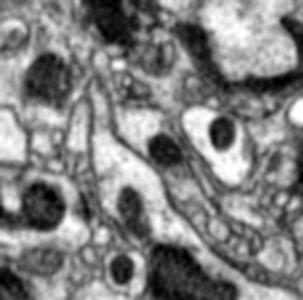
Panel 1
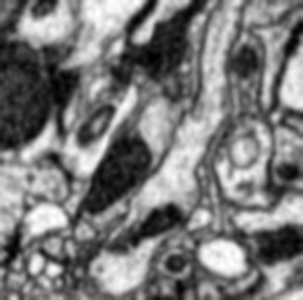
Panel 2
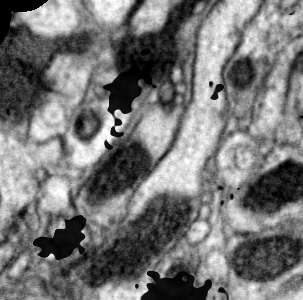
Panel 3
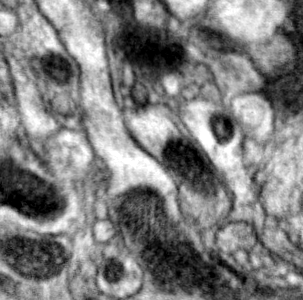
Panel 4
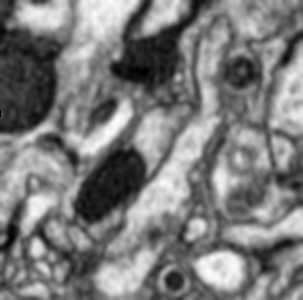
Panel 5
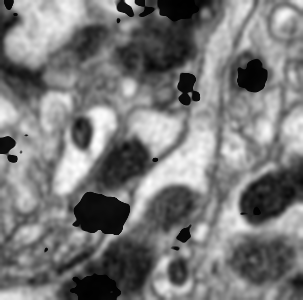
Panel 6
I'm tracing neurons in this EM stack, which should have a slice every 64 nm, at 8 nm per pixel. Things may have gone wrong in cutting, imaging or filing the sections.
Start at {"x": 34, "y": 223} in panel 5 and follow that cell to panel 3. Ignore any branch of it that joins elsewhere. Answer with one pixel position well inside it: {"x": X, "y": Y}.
{"x": 54, "y": 197}

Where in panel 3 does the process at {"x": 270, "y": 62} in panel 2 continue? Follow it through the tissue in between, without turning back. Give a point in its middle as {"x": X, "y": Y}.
{"x": 268, "y": 112}

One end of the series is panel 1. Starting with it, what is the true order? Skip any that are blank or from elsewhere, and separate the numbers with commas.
1, 6, 4, 3, 2, 5

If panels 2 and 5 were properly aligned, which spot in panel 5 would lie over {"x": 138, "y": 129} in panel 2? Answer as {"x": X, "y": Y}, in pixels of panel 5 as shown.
{"x": 134, "y": 141}

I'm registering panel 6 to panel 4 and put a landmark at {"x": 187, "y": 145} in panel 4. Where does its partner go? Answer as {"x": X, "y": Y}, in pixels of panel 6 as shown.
{"x": 117, "y": 151}

